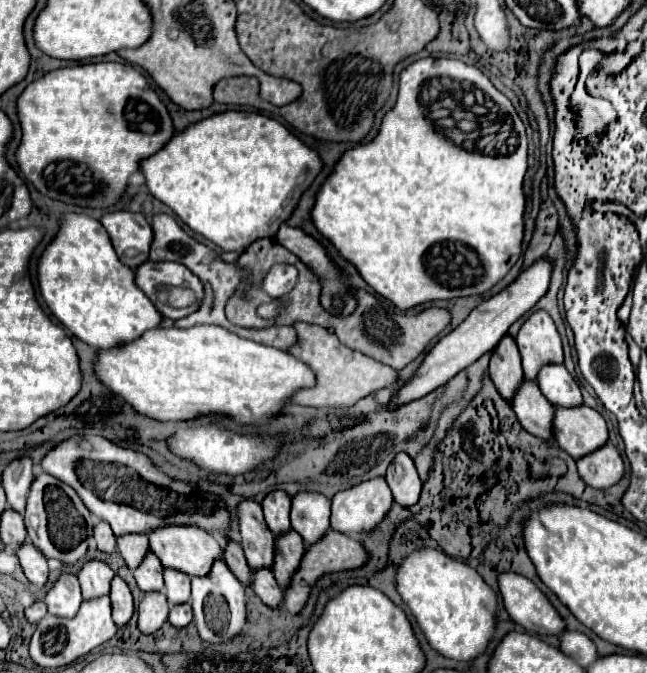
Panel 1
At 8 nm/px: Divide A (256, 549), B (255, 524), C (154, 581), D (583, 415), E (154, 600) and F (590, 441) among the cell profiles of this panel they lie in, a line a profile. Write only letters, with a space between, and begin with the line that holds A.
A B
C
D F
E

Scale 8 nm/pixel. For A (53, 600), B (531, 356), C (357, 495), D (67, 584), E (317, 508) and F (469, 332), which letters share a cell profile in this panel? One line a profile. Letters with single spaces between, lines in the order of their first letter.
A D
B
C
E
F

